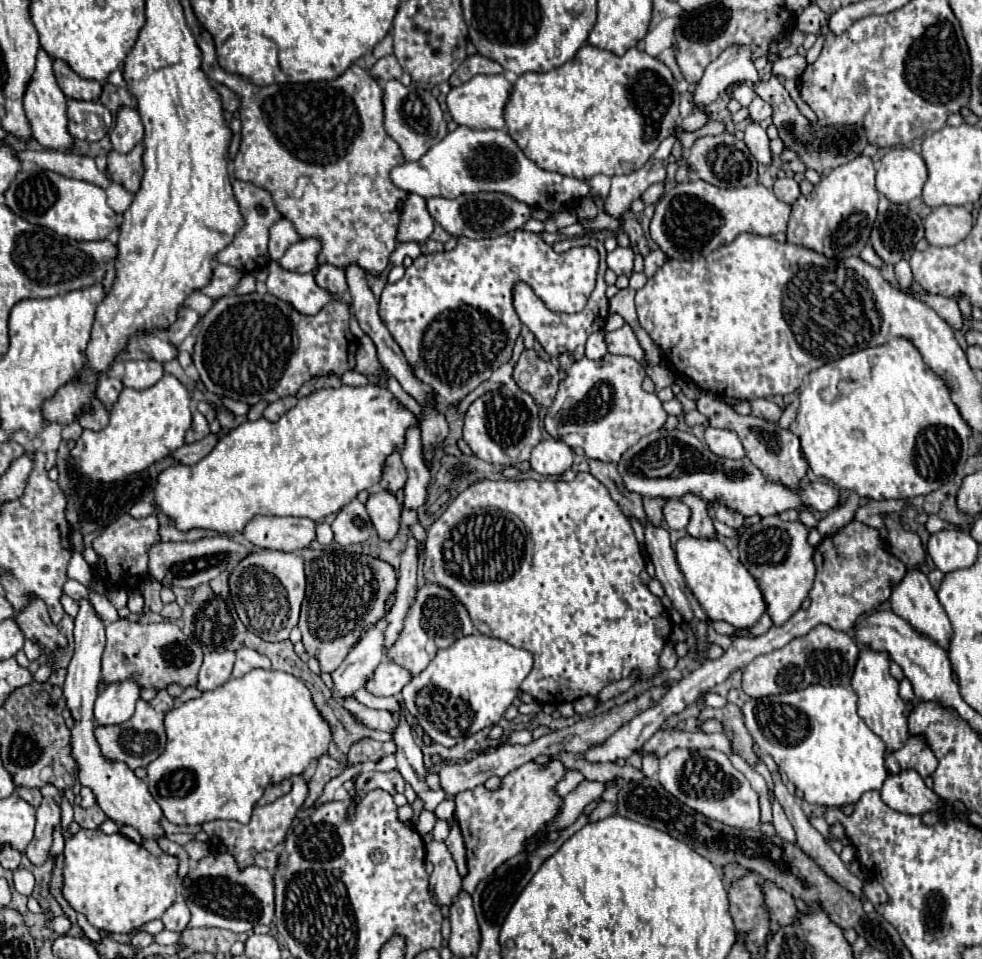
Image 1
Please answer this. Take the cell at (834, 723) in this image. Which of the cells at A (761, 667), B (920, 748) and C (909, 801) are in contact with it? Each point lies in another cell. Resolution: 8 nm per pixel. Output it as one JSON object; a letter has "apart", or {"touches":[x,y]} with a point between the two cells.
{"A":{"touches":[801,689]},"B":{"touches":[884,763]},"C":{"touches":[884,781]}}

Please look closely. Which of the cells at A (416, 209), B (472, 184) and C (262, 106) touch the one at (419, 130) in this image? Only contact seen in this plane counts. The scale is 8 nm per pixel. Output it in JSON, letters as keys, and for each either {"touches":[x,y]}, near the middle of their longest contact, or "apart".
{"A":"apart","B":{"touches":[427,150]},"C":{"touches":[385,129]}}

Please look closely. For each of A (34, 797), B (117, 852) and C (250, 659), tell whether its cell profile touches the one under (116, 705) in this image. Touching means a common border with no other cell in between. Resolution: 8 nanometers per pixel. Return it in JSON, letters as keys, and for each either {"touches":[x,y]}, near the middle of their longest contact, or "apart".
{"A":"apart","B":"apart","C":"apart"}

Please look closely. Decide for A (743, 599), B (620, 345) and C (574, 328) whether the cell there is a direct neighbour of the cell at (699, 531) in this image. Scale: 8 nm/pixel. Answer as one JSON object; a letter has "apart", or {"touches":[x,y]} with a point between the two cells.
{"A":{"touches":[700,537]},"B":"apart","C":"apart"}

